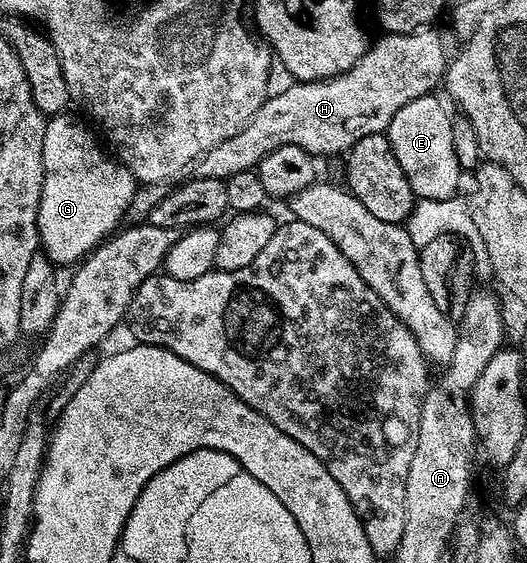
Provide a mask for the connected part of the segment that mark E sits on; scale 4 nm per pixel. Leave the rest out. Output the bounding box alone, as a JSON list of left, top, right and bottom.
[385,93,463,200]

